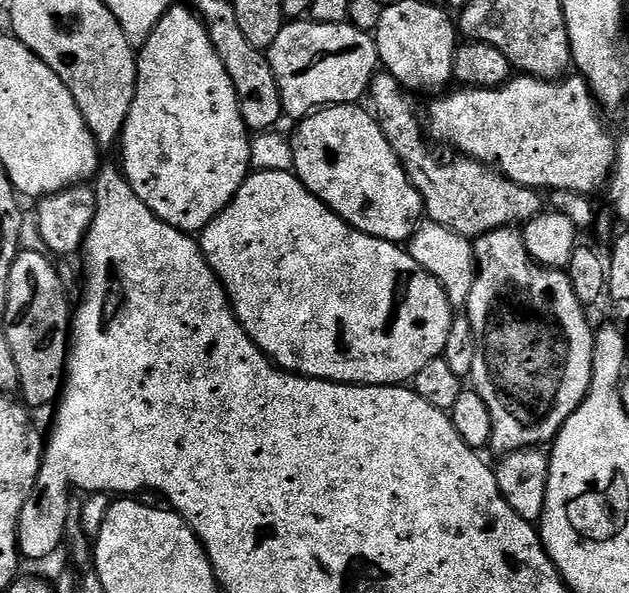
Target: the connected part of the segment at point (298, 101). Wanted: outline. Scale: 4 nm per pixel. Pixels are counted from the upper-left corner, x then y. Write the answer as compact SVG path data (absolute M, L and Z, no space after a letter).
M289 21L267 48L269 64L281 94L281 109L293 121L323 107L357 105L366 98L373 76L378 74L377 45L369 35L349 23L323 25L312 21Z

